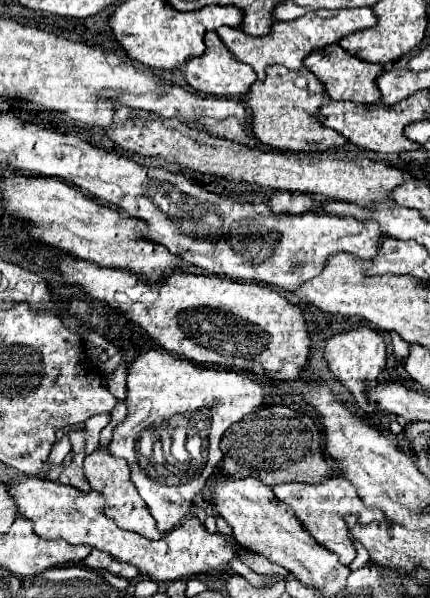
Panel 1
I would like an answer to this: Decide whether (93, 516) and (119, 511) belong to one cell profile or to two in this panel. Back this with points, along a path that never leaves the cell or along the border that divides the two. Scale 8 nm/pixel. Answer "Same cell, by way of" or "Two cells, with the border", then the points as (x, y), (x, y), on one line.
Two cells, with the border (91, 489), (96, 491), (96, 493), (103, 494), (104, 513), (111, 517), (112, 521), (115, 521), (120, 529), (130, 530), (149, 538)

